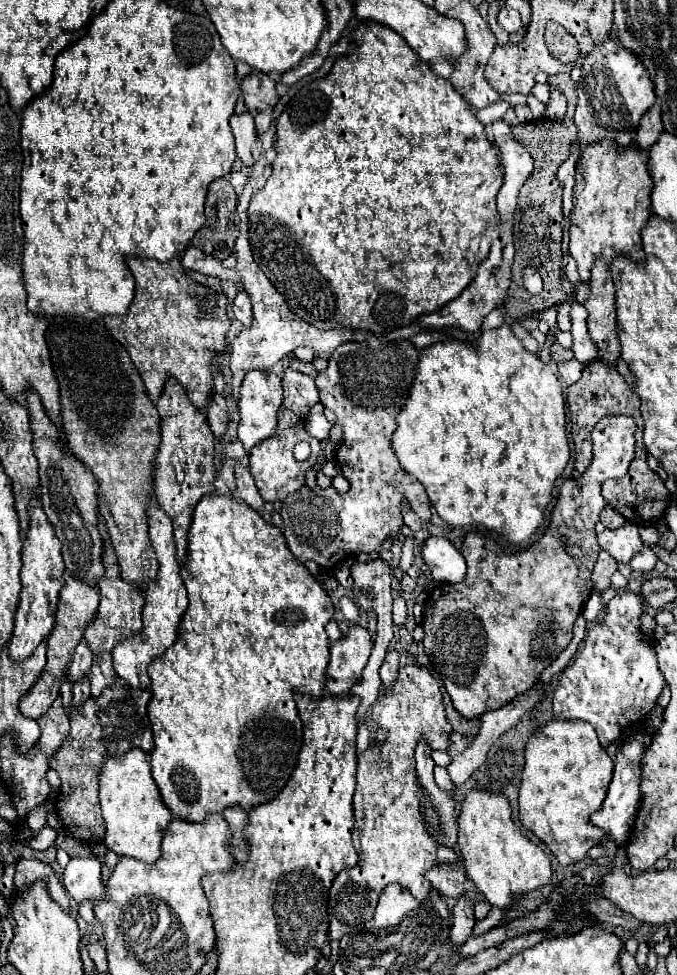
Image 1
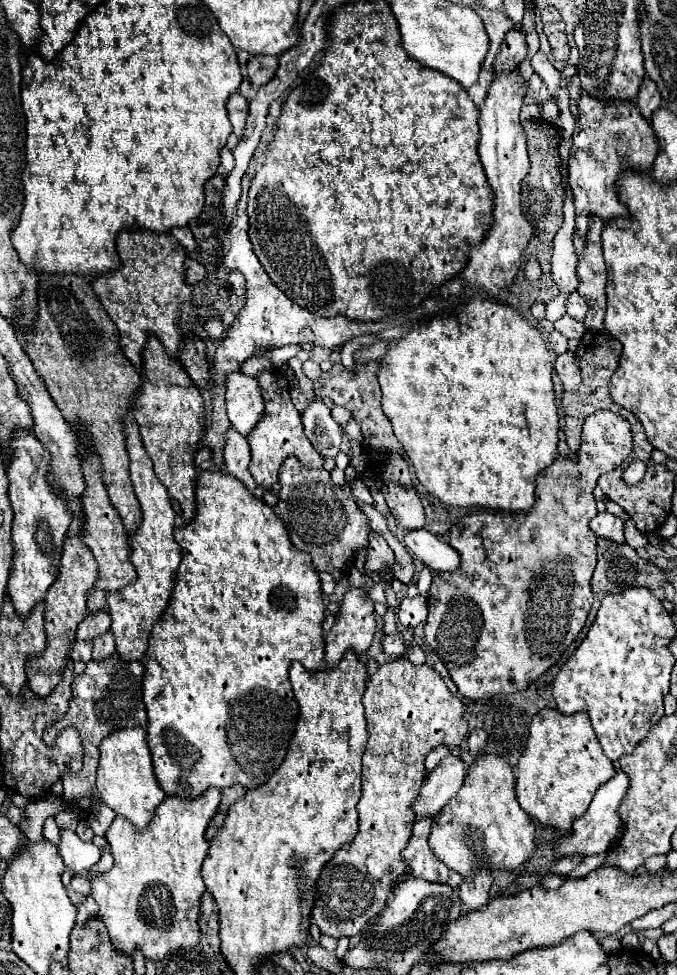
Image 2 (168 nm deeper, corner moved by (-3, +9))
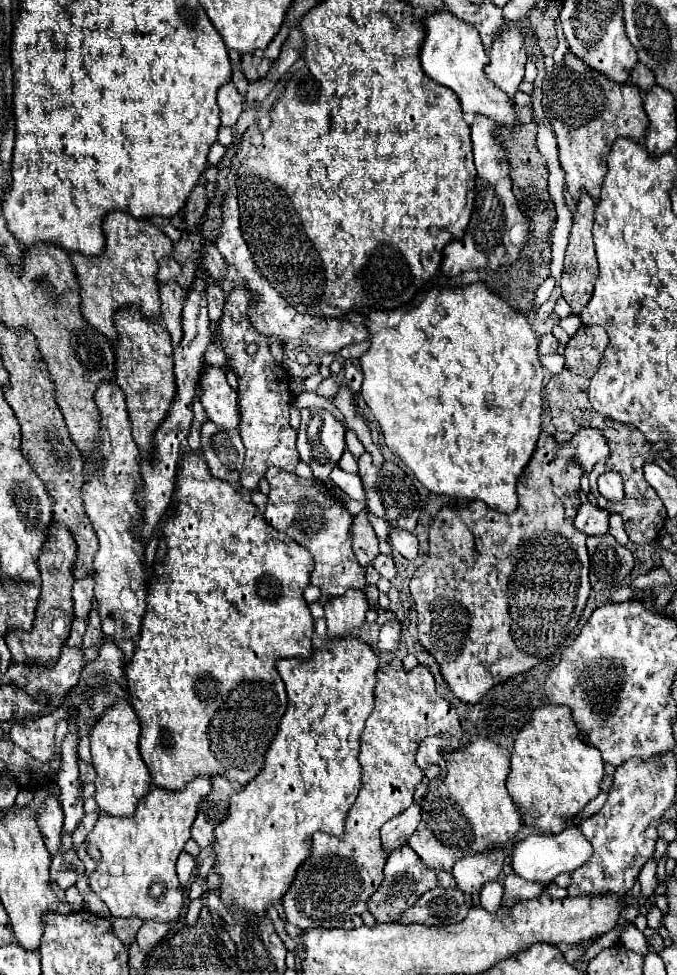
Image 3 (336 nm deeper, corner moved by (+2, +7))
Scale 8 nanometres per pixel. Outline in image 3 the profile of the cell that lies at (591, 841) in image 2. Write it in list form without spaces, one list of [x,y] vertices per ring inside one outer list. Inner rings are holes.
[[[573,825],[559,835],[529,835],[527,839],[519,841],[513,849],[513,871],[527,881],[541,881],[553,883],[559,873],[571,873],[583,863],[591,859],[591,843],[583,835],[579,825]]]

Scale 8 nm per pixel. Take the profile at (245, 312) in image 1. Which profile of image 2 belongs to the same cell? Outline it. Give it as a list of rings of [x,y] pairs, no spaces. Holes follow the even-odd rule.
[[[230,271],[228,275],[228,285],[232,287],[232,291],[236,295],[244,295],[244,287],[246,287],[246,281],[244,281],[244,275],[240,271]]]

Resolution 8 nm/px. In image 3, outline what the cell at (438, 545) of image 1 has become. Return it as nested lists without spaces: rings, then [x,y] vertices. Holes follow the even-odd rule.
[[[393,529],[391,531],[391,545],[405,557],[405,559],[417,559],[419,555],[419,541],[413,533],[403,531],[403,529]]]

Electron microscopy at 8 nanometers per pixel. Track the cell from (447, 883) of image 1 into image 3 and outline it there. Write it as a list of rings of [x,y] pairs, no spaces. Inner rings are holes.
[[[405,843],[399,849],[395,849],[395,851],[389,853],[387,863],[385,863],[383,883],[379,885],[379,889],[371,897],[369,911],[377,919],[377,923],[397,921],[397,917],[399,917],[401,911],[405,911],[407,907],[411,907],[411,903],[415,903],[415,899],[419,899],[419,895],[423,895],[427,889],[433,889],[433,887],[455,887],[453,875],[449,871],[427,869],[427,865],[419,859],[419,855],[411,847],[407,847],[407,843]]]

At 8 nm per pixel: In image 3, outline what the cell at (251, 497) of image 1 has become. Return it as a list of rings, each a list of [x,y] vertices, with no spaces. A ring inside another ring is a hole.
[[[205,421],[201,429],[201,451],[215,477],[235,485],[239,483],[245,463],[245,447],[237,429],[227,431],[211,421]]]

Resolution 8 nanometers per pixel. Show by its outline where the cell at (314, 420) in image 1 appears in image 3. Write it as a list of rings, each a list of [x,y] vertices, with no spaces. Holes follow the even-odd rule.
[[[301,409],[297,449],[301,461],[313,469],[313,477],[329,481],[329,473],[345,449],[345,425],[325,409]]]

